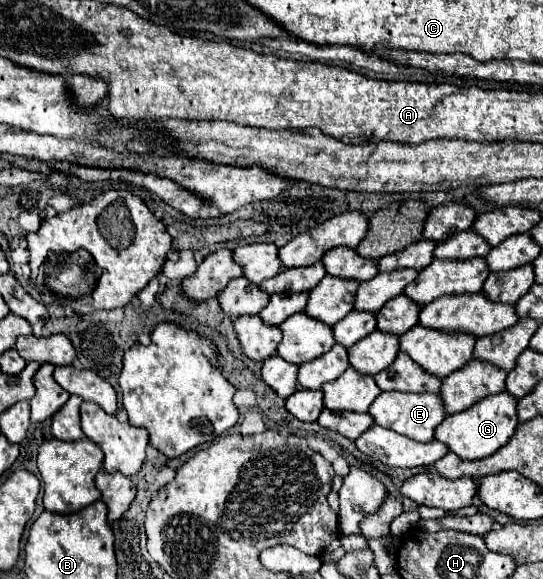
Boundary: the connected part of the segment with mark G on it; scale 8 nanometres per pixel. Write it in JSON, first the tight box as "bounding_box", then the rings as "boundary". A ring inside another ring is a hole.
{"bounding_box":[436,392,518,460],"boundary":[[[506,392],[492,394],[488,398],[482,398],[480,402],[476,402],[474,406],[470,406],[464,412],[450,414],[436,428],[436,440],[444,442],[454,454],[458,454],[464,460],[478,460],[478,458],[490,456],[512,438],[512,434],[518,426],[516,408],[518,408],[518,400],[512,398],[512,394],[506,394]]]}

